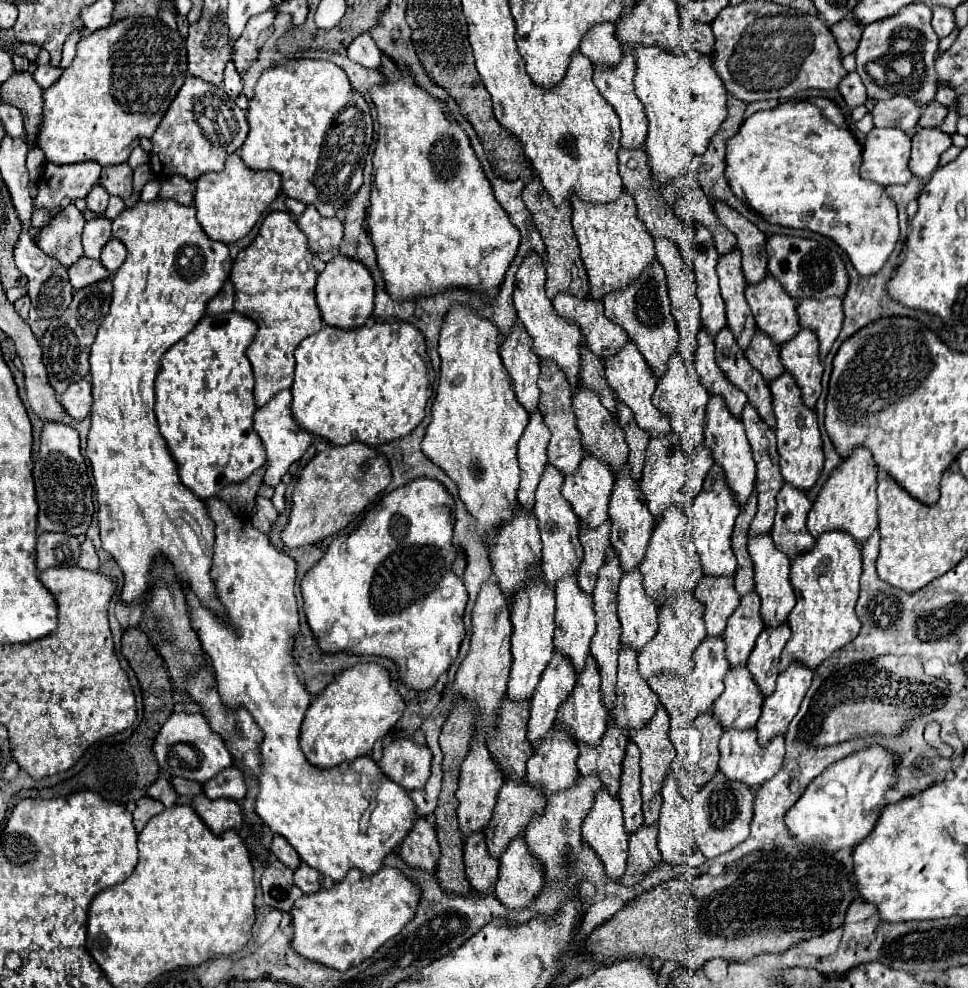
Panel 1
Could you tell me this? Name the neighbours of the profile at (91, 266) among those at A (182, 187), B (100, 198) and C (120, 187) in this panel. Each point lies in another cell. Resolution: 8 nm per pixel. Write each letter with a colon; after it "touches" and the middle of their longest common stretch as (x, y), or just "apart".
A: apart
B: apart
C: apart

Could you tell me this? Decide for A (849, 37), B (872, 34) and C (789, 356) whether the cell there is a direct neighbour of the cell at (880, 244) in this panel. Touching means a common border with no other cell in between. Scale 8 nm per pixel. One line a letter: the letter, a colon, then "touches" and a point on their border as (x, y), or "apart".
A: apart
B: apart
C: apart

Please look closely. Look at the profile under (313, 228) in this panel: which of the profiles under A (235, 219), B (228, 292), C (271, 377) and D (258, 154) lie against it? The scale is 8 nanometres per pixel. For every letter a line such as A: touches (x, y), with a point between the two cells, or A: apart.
A: apart
B: apart
C: touches (305, 236)
D: touches (318, 212)

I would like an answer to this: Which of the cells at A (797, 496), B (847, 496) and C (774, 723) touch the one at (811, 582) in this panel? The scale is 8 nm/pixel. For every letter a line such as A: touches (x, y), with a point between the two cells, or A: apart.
A: touches (805, 551)
B: touches (841, 530)
C: touches (797, 662)

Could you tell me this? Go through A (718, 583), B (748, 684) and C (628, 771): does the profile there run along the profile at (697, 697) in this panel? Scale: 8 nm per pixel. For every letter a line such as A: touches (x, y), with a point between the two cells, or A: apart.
A: touches (714, 635)
B: touches (722, 690)
C: apart

